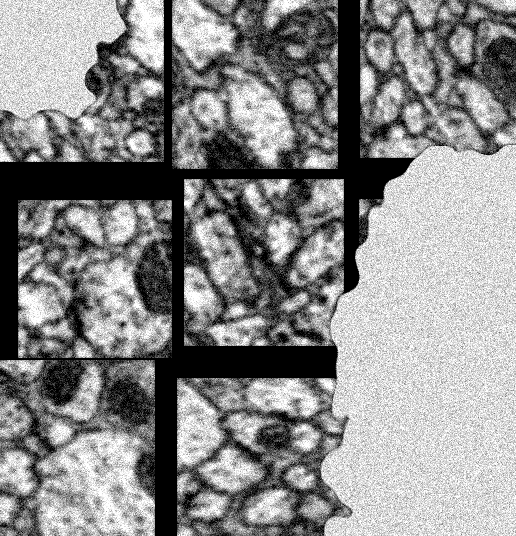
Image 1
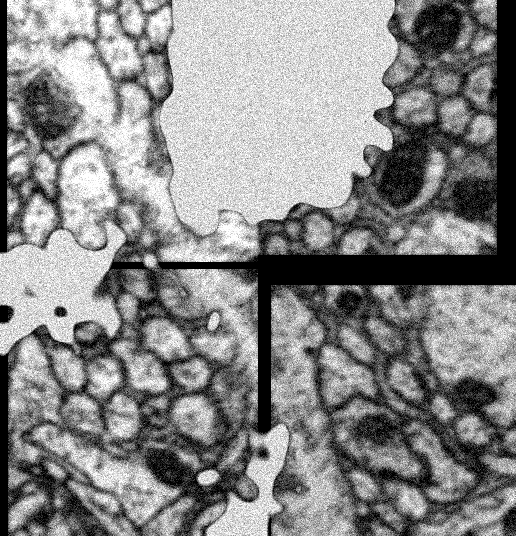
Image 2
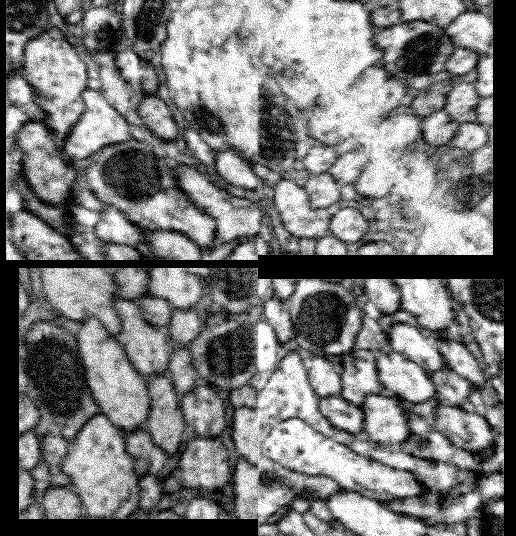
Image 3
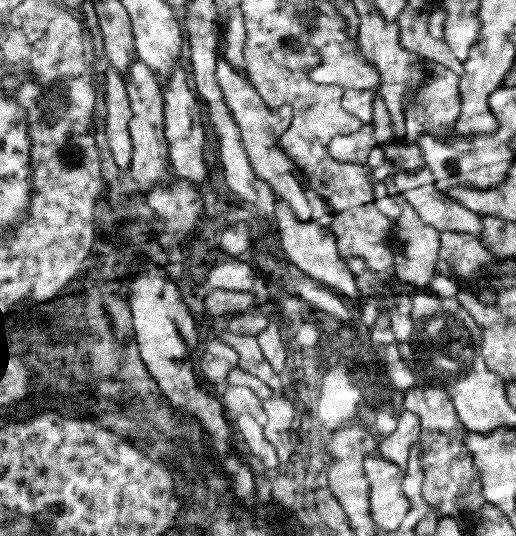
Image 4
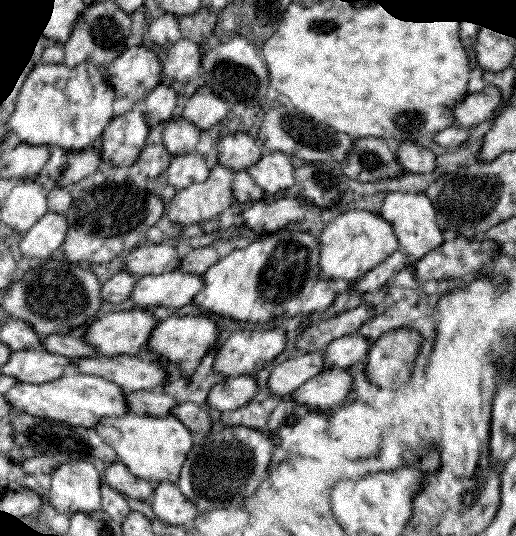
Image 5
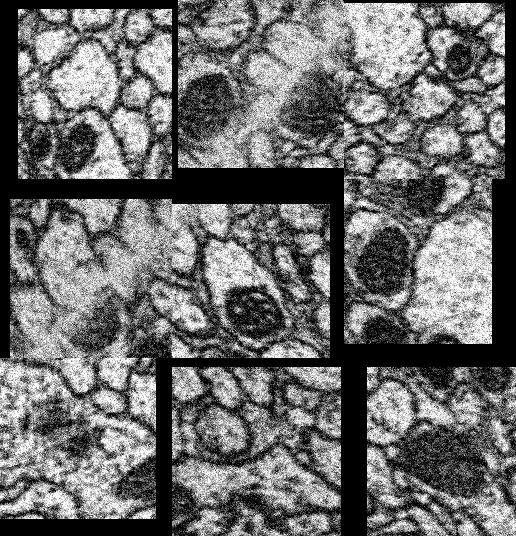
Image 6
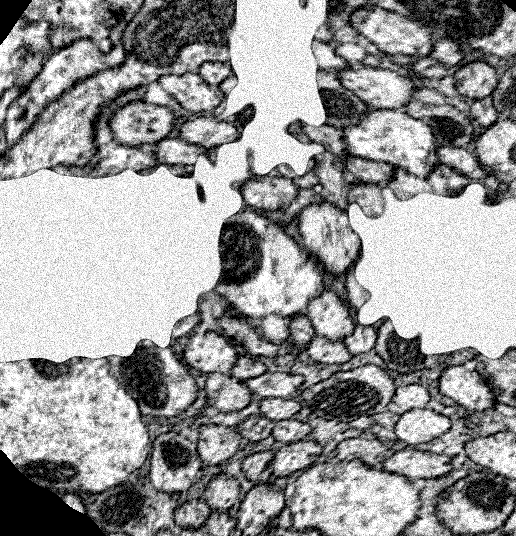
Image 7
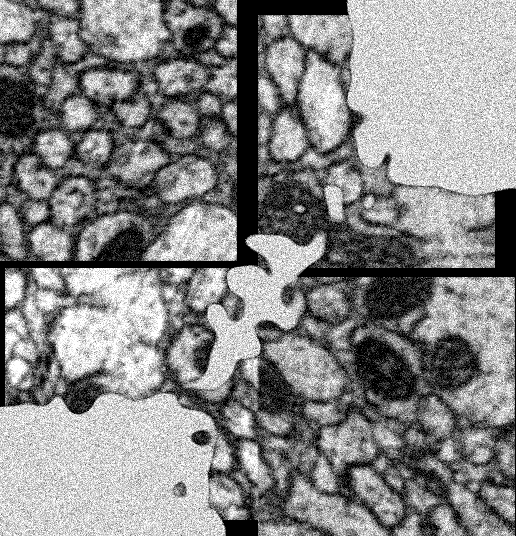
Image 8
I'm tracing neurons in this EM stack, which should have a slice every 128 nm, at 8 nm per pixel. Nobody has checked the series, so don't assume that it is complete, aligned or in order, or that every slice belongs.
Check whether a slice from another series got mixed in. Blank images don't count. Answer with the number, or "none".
4

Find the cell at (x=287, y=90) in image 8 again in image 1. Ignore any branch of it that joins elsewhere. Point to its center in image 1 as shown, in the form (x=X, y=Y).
(x=386, y=1)

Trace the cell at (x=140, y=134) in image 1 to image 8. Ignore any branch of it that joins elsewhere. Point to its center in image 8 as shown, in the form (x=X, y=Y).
(x=79, y=113)

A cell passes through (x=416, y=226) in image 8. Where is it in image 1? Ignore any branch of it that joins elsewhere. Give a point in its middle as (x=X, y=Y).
(x=122, y=224)

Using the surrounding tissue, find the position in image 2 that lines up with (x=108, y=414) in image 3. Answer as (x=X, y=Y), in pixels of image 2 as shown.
(x=104, y=153)

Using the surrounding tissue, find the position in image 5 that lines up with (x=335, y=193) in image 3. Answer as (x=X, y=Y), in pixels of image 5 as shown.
(x=200, y=158)

